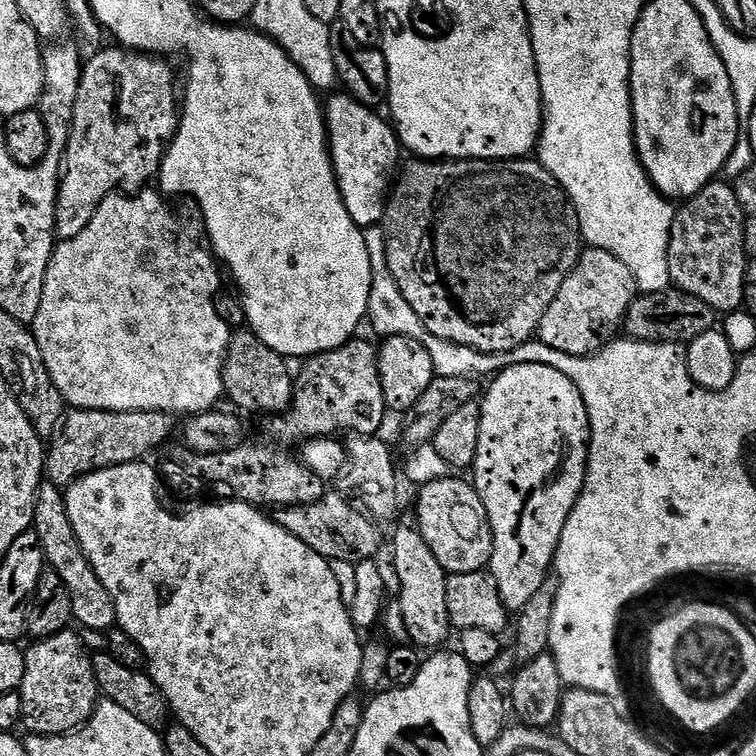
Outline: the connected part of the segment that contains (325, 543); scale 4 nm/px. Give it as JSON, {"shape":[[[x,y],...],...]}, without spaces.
{"shape":[[[325,494],[313,504],[279,509],[274,519],[278,526],[282,526],[282,530],[294,534],[298,542],[306,542],[310,550],[337,565],[354,566],[363,560],[379,557],[380,532],[376,529],[379,527],[355,503],[339,494]]]}

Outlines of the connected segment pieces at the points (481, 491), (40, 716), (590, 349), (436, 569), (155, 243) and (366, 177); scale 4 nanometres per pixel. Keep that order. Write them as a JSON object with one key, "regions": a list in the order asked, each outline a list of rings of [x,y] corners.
{"regions":[[[[516,364],[513,368],[503,369],[489,384],[492,385],[486,388],[482,399],[479,401],[478,454],[476,455],[476,461],[471,466],[470,472],[471,475],[476,475],[474,485],[477,494],[481,496],[484,516],[486,517],[486,528],[491,532],[493,540],[490,574],[498,582],[498,590],[502,594],[502,602],[508,607],[509,613],[516,614],[526,606],[526,602],[530,602],[532,595],[538,591],[538,586],[542,586],[542,582],[549,579],[550,569],[553,567],[556,559],[556,547],[560,544],[562,530],[566,526],[566,518],[570,518],[570,510],[574,510],[574,506],[580,497],[580,491],[584,489],[584,479],[588,469],[588,411],[578,386],[574,386],[574,382],[565,372],[554,370],[554,366]]],[[[65,630],[32,642],[24,652],[24,677],[18,689],[22,728],[33,736],[65,736],[88,723],[101,699],[100,683],[92,669],[92,656],[75,631]]],[[[585,247],[554,302],[542,314],[538,339],[550,350],[562,350],[570,358],[595,357],[621,331],[624,316],[637,295],[634,274],[624,263],[606,250]]],[[[404,524],[392,536],[392,568],[400,579],[400,616],[404,619],[404,628],[413,645],[421,650],[436,650],[436,647],[453,631],[450,614],[446,610],[446,582],[448,576],[439,565],[430,546],[426,544],[420,529],[411,524]]],[[[140,190],[135,194],[113,194],[106,197],[96,207],[86,230],[82,230],[78,238],[59,241],[60,280],[49,278],[44,282],[42,306],[36,317],[32,319],[30,327],[38,342],[38,350],[42,350],[42,362],[46,362],[46,370],[54,386],[58,386],[58,390],[64,395],[65,405],[72,408],[89,408],[107,412],[195,414],[213,411],[219,405],[216,403],[225,399],[222,370],[224,369],[224,355],[232,340],[233,329],[228,328],[226,322],[218,318],[218,310],[214,310],[214,297],[222,287],[221,269],[218,267],[215,255],[203,243],[202,245],[195,244],[190,237],[180,233],[180,228],[176,225],[171,210],[164,205],[165,197],[159,191],[148,191],[152,190]]],[[[347,94],[336,95],[327,97],[329,100],[326,100],[324,108],[332,168],[336,172],[336,181],[346,202],[346,210],[350,210],[350,218],[354,218],[354,222],[362,230],[375,228],[384,219],[384,205],[388,202],[390,185],[401,163],[400,138],[391,123],[380,117],[376,110],[359,104],[354,97]]]]}

